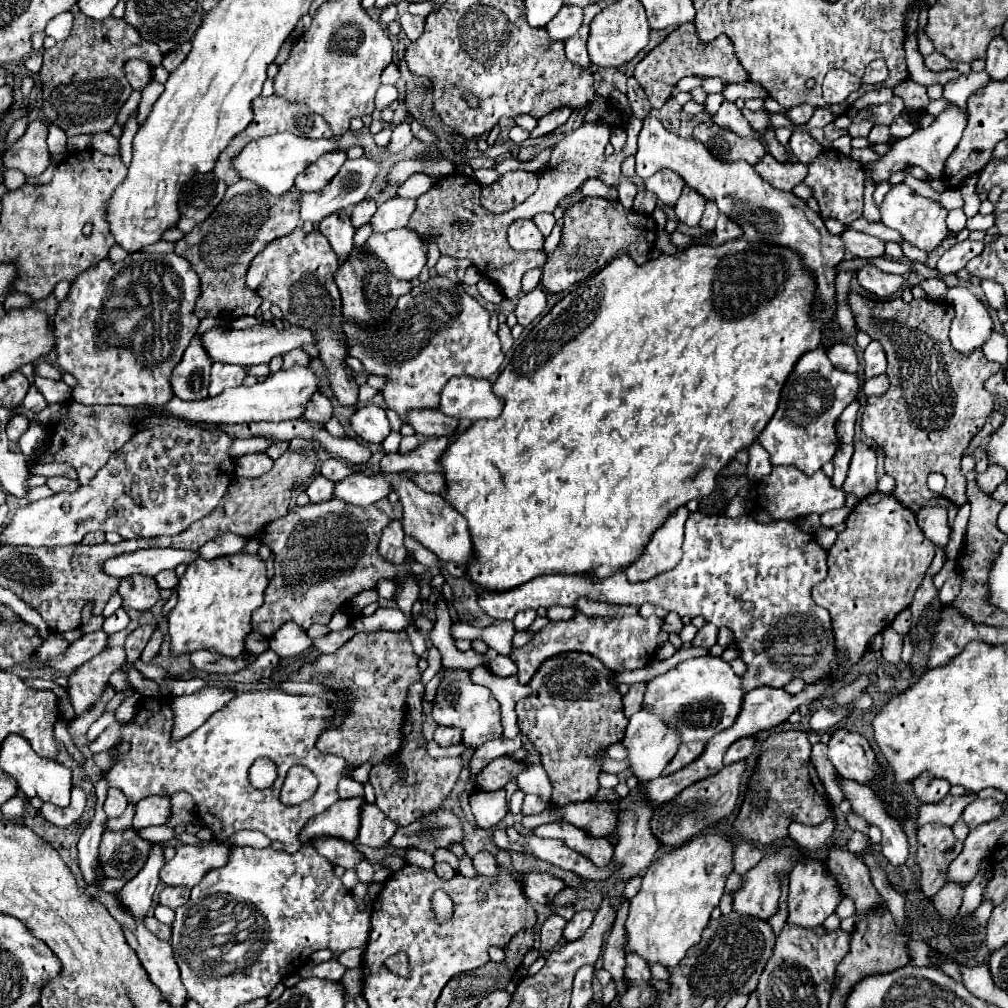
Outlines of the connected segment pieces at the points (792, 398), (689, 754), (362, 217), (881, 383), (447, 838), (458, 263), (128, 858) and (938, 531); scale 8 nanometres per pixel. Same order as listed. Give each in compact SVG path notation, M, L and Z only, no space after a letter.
M819 345L817 349L805 351L799 357L799 361L795 363L793 371L789 373L789 377L787 377L787 381L781 389L781 399L779 399L779 407L777 407L775 415L771 417L771 421L767 423L767 427L759 435L759 443L771 455L771 463L773 465L797 465L805 473L815 473L817 469L821 469L833 457L833 453L839 447L839 439L835 435L835 423L837 423L841 411L851 401L855 401L857 391L859 391L857 375L845 373L845 371L833 367L827 359L827 353L825 353L823 345Z
M687 743L687 745L681 745L679 751L677 751L677 755L675 755L675 757L669 761L669 765L665 767L663 775L671 775L671 773L675 773L677 769L689 765L689 763L703 751L703 745L705 745L705 743Z
M363 199L361 203L357 203L353 207L353 211L351 211L351 223L353 223L353 227L357 229L357 227L369 223L369 219L373 217L375 211L377 211L377 205L375 205L373 199Z
M881 375L881 377L877 377L877 379L867 379L867 381L863 383L863 393L865 393L867 397L871 397L871 395L883 395L887 387L889 387L887 375Z
M437 811L413 821L407 827L399 827L385 847L419 847L433 853L437 847L447 847L451 841L463 841L459 819L449 811Z
M441 255L435 269L437 269L439 275L447 275L447 273L453 271L453 269L465 270L471 265L472 263L469 259L455 259L455 257L449 257L449 255Z
M135 829L105 831L99 843L99 863L105 877L133 879L147 863L151 843L141 839Z
M933 505L933 507L921 507L917 513L917 523L921 527L921 531L937 545L945 547L947 539L949 539L949 523L947 523L947 509L941 505Z

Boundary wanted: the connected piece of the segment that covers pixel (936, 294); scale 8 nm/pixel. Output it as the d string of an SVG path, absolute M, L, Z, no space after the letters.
M939 278L925 279L920 283L920 286L932 300L946 298L948 288L946 284Z

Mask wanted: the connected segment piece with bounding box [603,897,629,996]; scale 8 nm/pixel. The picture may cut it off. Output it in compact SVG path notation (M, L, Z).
M621 897L621 905L617 911L615 923L608 936L604 951L603 951L603 968L609 971L618 989L618 996L623 995L624 987L624 969L625 961L625 943L627 936L625 931L625 922L629 912L629 899Z

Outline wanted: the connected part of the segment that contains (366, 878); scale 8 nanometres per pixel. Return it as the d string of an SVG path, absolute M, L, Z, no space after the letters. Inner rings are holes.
M363 861L363 863L357 865L355 871L357 871L357 877L359 877L361 883L365 883L365 885L373 885L373 873L375 873L375 869L371 867L371 863Z

